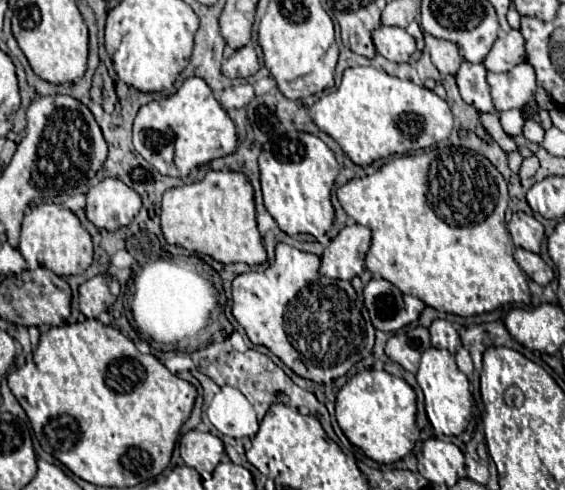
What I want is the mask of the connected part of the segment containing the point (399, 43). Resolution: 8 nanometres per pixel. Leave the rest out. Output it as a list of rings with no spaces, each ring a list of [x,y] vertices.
[[[379,26],[373,30],[373,44],[377,54],[393,62],[407,62],[415,52],[415,40],[403,28]]]

